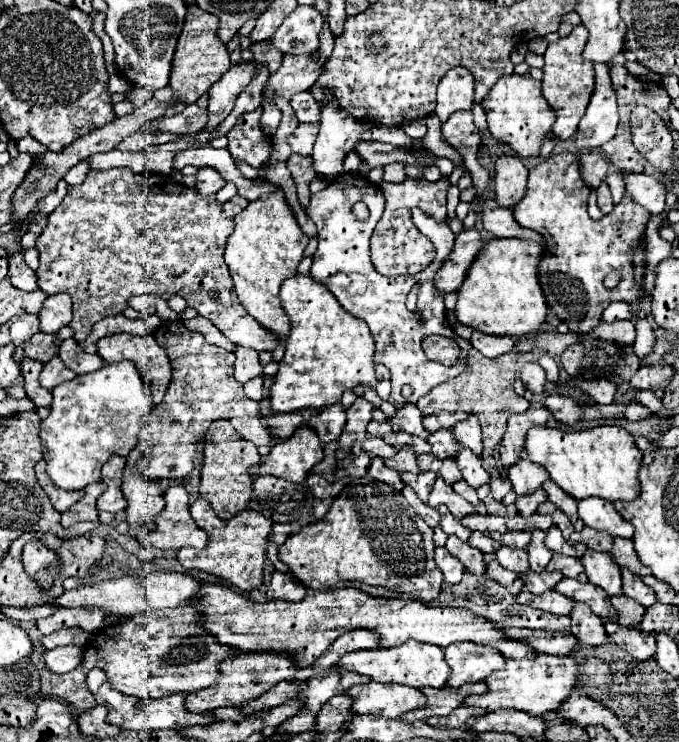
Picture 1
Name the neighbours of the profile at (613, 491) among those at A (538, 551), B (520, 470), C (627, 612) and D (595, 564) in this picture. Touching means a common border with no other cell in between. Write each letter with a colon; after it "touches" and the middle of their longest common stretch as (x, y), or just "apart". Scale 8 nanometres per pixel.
A: apart
B: touches (537, 464)
C: apart
D: apart

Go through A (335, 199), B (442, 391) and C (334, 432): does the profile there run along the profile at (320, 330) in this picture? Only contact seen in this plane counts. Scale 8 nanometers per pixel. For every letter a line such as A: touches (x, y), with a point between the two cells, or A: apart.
A: touches (348, 312)
B: apart
C: touches (326, 406)

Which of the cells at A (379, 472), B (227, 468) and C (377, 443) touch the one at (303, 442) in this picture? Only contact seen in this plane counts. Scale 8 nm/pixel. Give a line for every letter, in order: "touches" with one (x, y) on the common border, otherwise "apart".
A: apart
B: touches (251, 466)
C: apart

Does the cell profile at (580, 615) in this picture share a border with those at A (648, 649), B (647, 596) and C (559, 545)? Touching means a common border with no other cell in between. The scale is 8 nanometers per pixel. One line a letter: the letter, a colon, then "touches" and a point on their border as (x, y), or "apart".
A: touches (605, 631)
B: apart
C: apart

